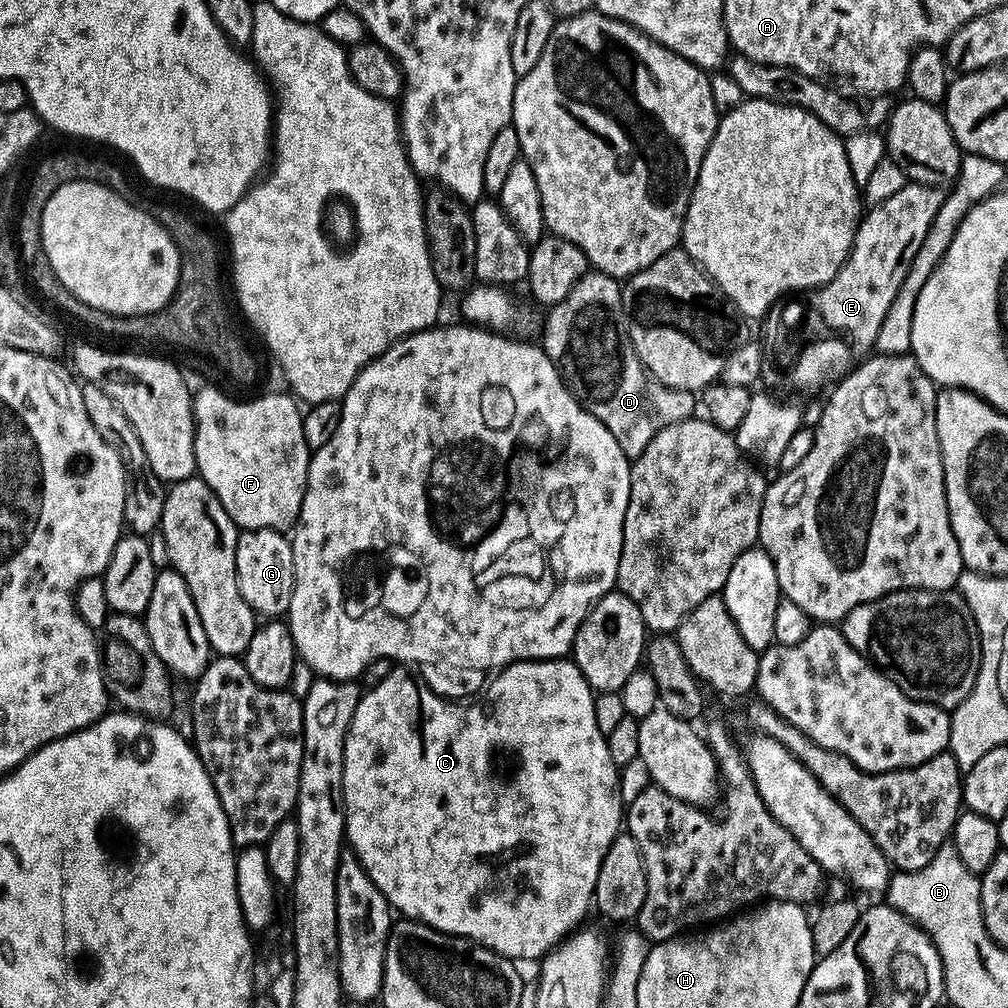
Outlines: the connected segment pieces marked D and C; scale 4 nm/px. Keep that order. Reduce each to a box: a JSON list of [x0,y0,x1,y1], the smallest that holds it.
[[544,270,697,461],[342,658,622,962]]

